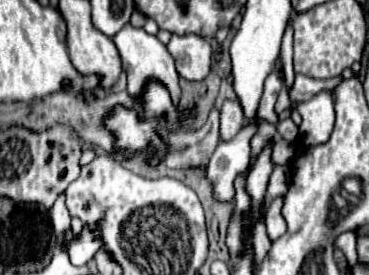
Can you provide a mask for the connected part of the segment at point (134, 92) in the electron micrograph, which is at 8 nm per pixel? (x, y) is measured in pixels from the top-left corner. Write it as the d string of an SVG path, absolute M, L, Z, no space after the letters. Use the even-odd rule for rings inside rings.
M128 24L126 28L122 28L114 36L114 44L122 56L124 72L128 74L128 92L138 106L142 106L142 94L144 94L144 88L148 86L148 82L164 84L172 96L172 104L180 104L182 90L178 84L178 72L174 70L174 60L170 58L170 52L166 50L166 46L156 36L150 36L142 28L132 28Z

